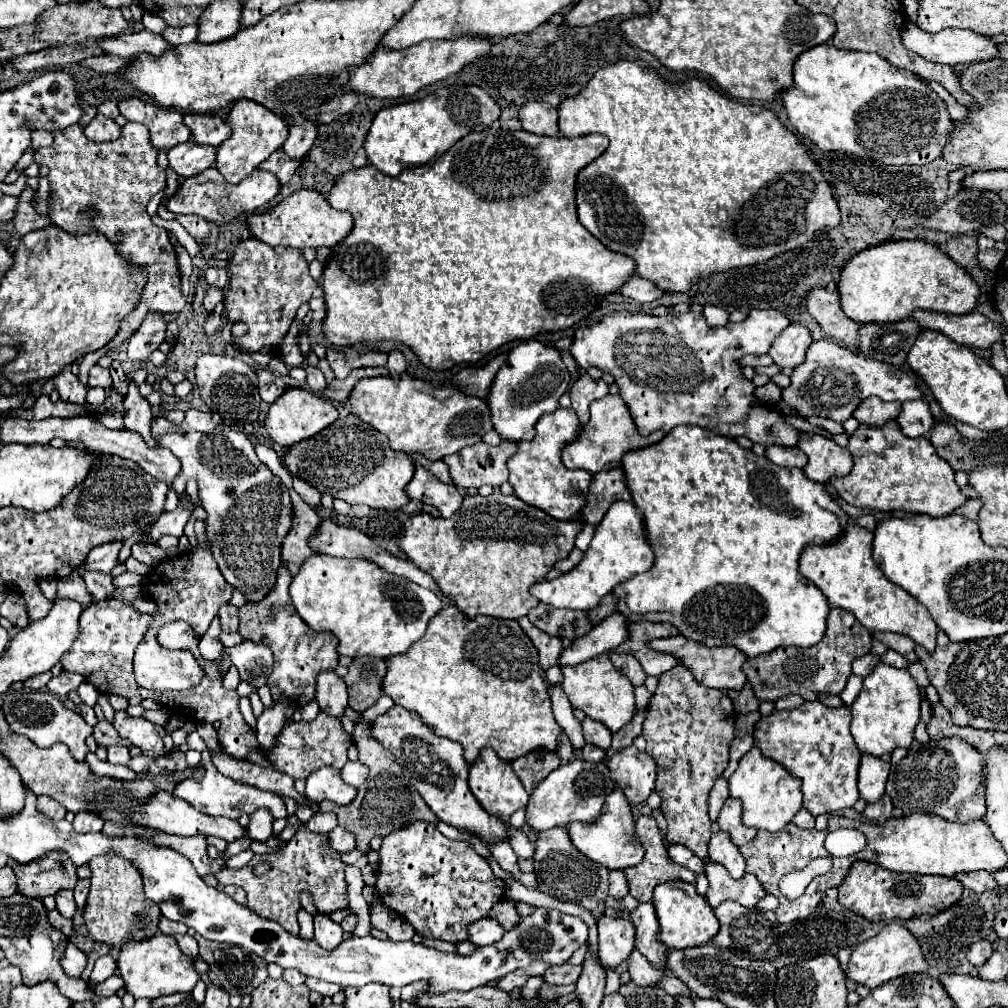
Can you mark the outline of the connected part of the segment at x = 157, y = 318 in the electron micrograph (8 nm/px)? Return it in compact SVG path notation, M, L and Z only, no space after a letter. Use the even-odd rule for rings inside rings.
M149 312L141 326L133 332L127 344L127 356L131 360L145 360L165 340L165 316L161 312Z

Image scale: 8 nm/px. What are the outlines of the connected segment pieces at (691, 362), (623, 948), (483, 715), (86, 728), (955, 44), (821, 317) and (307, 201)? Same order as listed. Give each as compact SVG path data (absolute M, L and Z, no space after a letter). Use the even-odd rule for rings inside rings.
M751 310L749 316L739 322L727 322L725 326L709 326L705 316L699 312L687 314L667 314L667 316L651 316L643 312L613 312L603 316L599 322L577 328L571 344L573 360L583 366L595 366L603 372L609 372L617 386L619 394L629 406L633 420L637 424L639 434L649 436L655 430L671 432L679 424L693 424L707 430L713 430L727 438L747 436L753 442L763 446L779 444L779 446L797 446L799 432L789 426L783 416L775 410L769 410L767 404L761 404L753 396L753 384L743 378L737 360L745 354L767 354L773 340L783 332L791 320L777 310Z
M599 918L599 960L607 968L617 968L635 948L635 926L629 918Z
M443 606L441 612L429 622L425 636L405 654L389 658L387 664L383 694L391 696L395 704L419 712L423 722L429 724L437 736L459 742L469 764L477 760L483 746L491 746L507 762L527 756L527 752L533 750L557 752L559 736L565 734L565 730L551 714L547 682L543 678L537 652L517 620L501 620L491 616L467 618L459 608Z
M9 688L3 698L1 698L1 708L5 712L5 718L11 726L13 732L25 734L33 744L39 748L49 748L57 742L63 742L69 746L69 752L73 754L75 760L83 762L89 748L87 748L87 738L93 734L93 728L83 720L81 714L71 712L63 706L61 698L49 694L49 692L29 692L29 690L13 690Z
M907 24L905 26L905 32L903 32L903 44L931 60L931 62L939 62L939 64L949 64L949 66L959 66L959 64L975 64L975 62L985 62L985 60L993 60L993 58L999 58L999 44L993 40L993 38L987 38L983 34L977 34L977 32L971 32L971 30L955 30L955 28L947 28L943 32L937 32L937 34L929 34L925 30L921 30L919 26L915 24Z
M813 286L807 294L807 312L819 322L819 326L831 338L843 342L849 348L859 344L857 342L859 324L843 314L837 292L829 292L827 288Z
M297 190L275 208L263 214L251 214L247 218L251 234L271 246L293 246L293 248L317 248L317 246L335 246L347 232L351 232L351 214L335 210L329 202L315 190Z

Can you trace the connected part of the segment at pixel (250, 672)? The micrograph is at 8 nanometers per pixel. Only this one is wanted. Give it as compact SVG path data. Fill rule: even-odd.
M245 640L233 648L225 648L223 652L229 656L231 664L237 666L241 680L249 682L255 688L267 684L273 668L273 652L267 644Z

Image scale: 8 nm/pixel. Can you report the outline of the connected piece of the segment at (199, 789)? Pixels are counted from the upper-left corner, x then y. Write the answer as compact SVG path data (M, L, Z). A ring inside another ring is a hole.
M205 749L201 753L201 763L205 767L205 776L201 778L201 782L195 782L193 778L187 778L185 782L181 782L173 794L187 800L189 804L193 804L197 810L205 812L205 814L211 814L211 816L227 816L227 818L239 818L243 812L245 814L253 814L257 808L265 808L271 812L273 818L287 818L287 810L285 810L285 802L283 798L271 794L271 792L263 792L263 790L257 790L257 788L251 788L249 784L239 784L231 778L225 778L217 772L217 768L213 766L211 762L211 756L209 756L209 750Z

